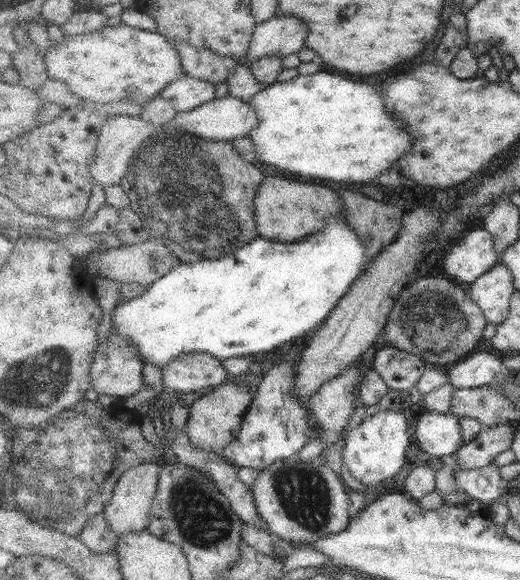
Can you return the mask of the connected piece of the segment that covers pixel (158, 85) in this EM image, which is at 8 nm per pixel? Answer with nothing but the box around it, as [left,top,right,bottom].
[43,23,186,105]

